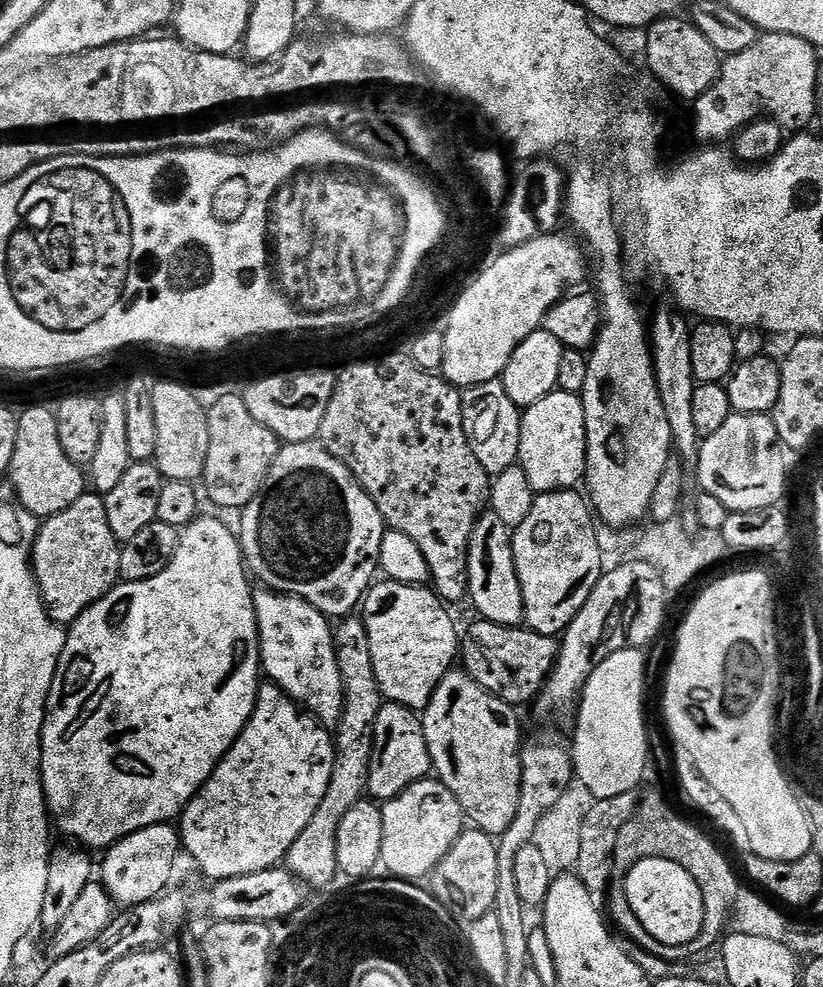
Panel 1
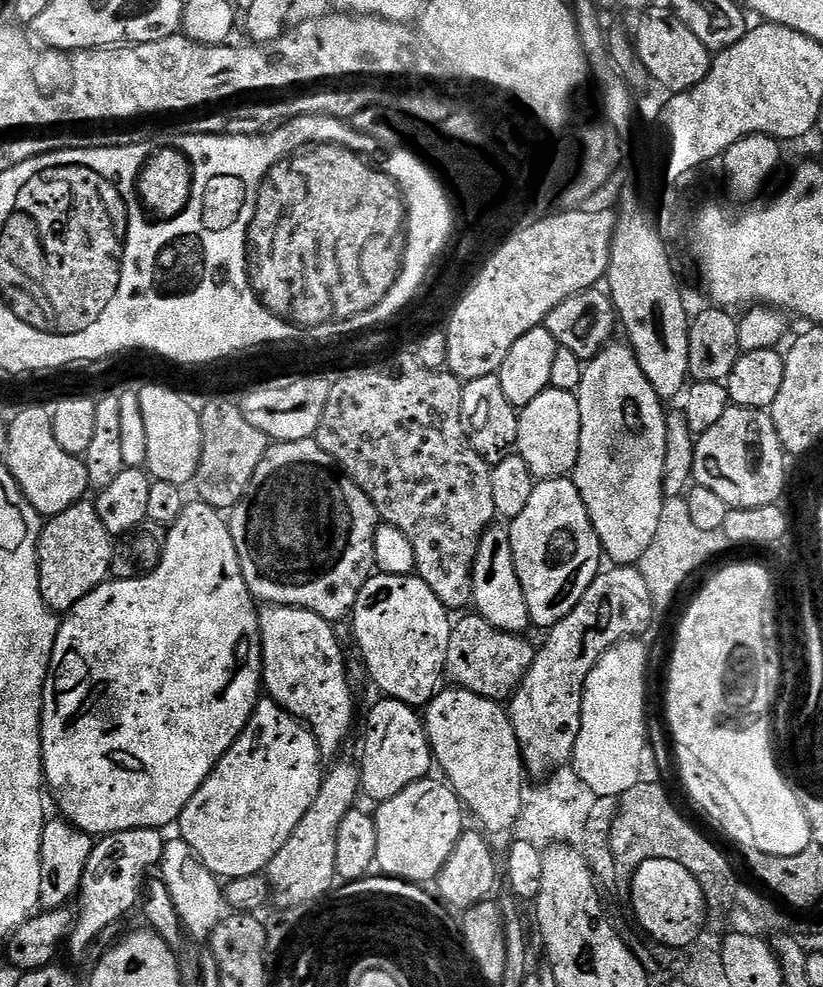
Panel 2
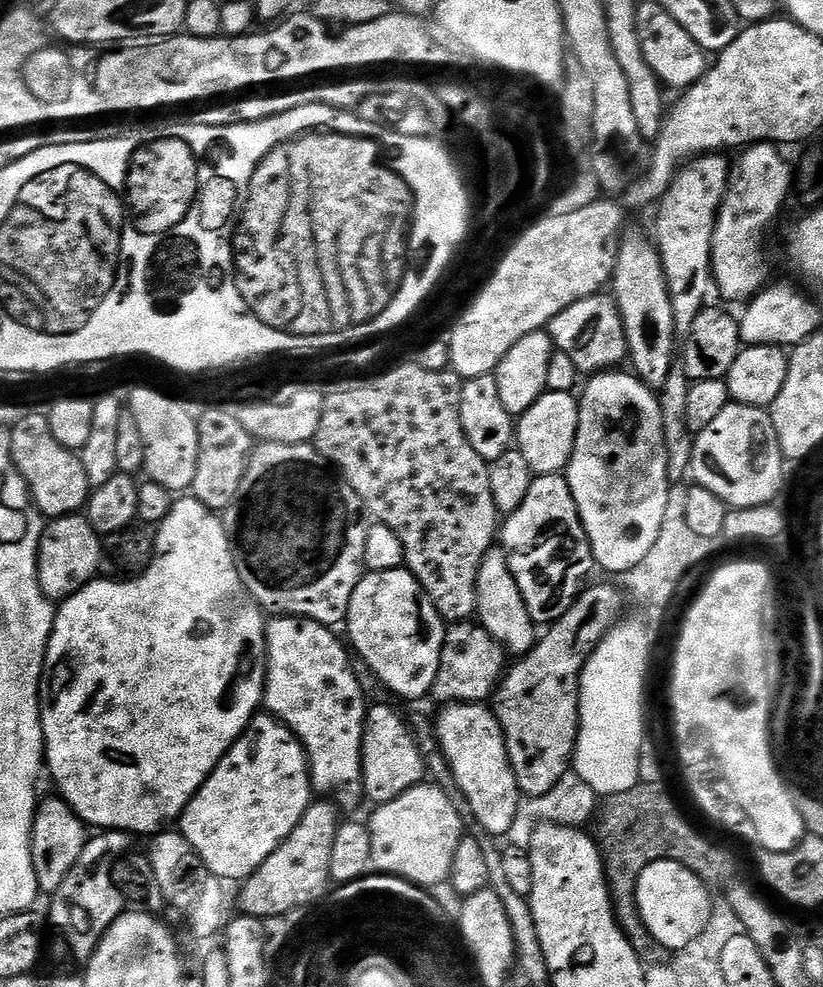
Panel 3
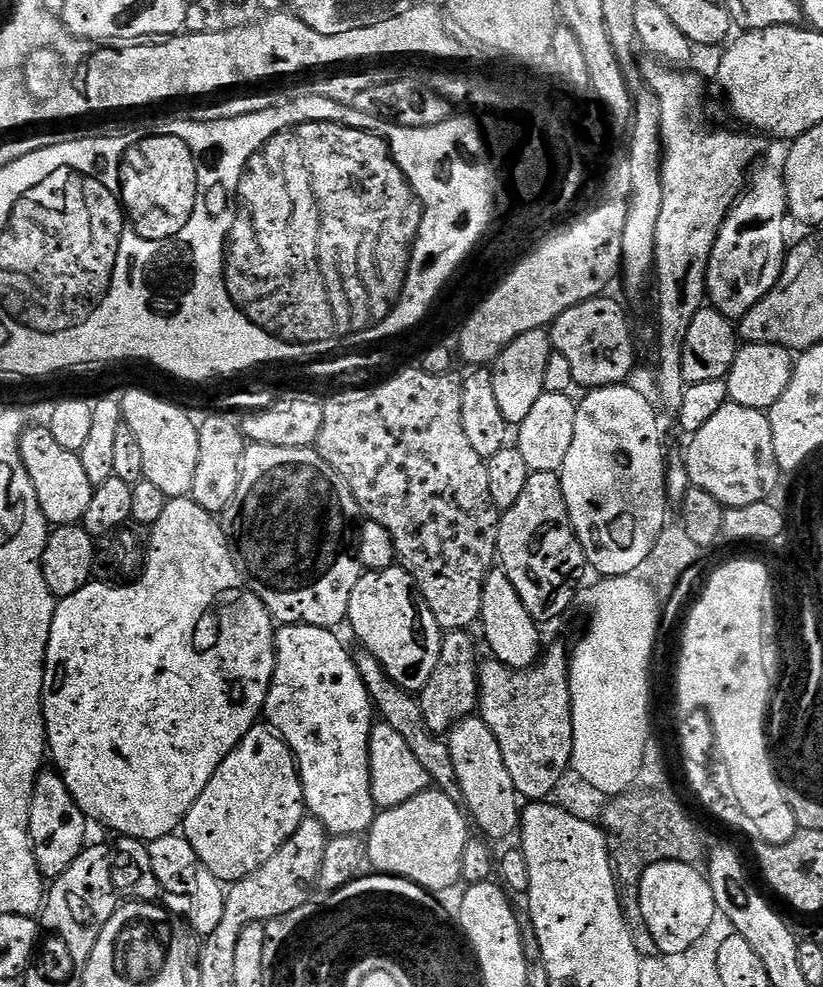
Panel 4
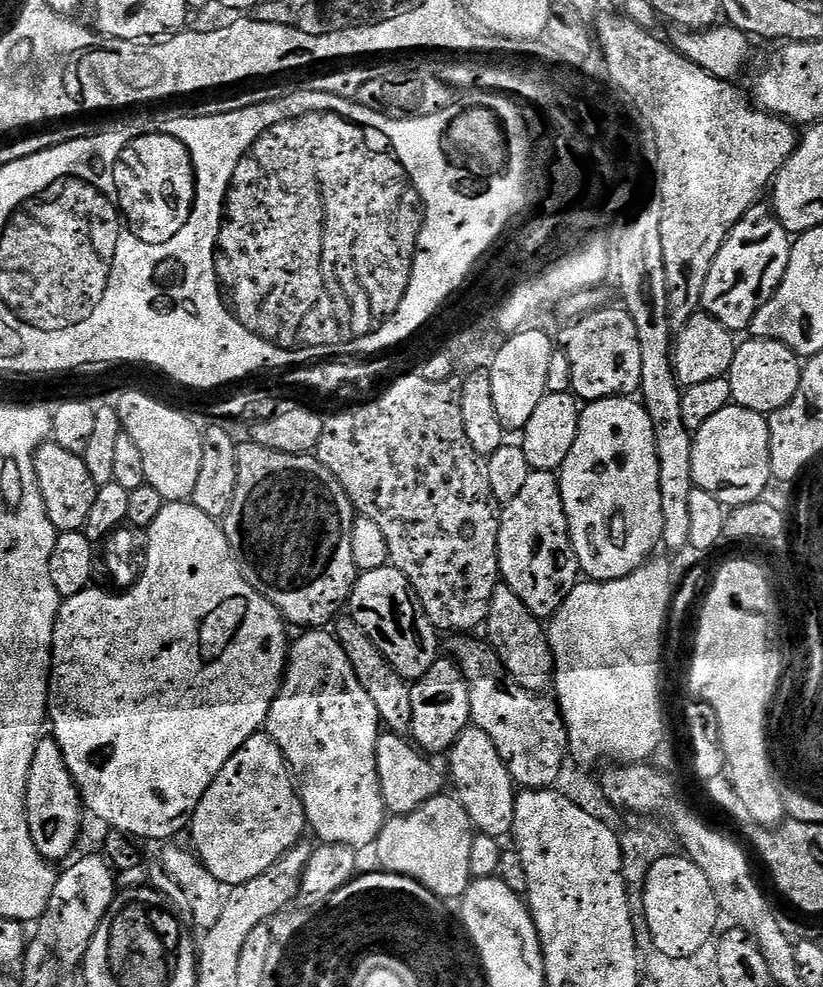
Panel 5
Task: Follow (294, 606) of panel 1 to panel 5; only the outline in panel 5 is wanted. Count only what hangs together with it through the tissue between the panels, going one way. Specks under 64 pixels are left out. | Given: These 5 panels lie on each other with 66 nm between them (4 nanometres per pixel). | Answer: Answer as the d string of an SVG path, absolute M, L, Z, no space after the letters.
M304 630L299 635L300 637L297 640L295 637L291 641L288 649L288 666L284 669L284 680L280 683L278 694L270 706L266 731L270 738L274 738L274 742L278 742L278 750L282 750L282 754L286 758L288 769L292 771L292 779L296 782L296 793L300 795L300 801L304 807L304 819L310 832L317 836L317 841L320 844L350 846L357 850L371 849L375 845L386 819L384 803L382 802L382 786L378 782L378 758L376 757L378 738L382 731L380 714L377 707L374 706L373 699L366 694L361 683L358 682L358 677L354 674L354 669L346 656L346 652L331 631Z

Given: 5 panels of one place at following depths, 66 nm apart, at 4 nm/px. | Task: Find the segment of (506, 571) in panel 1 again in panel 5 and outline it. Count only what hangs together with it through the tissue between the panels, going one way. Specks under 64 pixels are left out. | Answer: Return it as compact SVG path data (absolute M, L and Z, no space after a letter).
M498 586L490 598L490 614L486 621L488 628L487 643L498 654L504 663L504 669L525 688L533 692L543 693L544 687L551 685L554 680L554 665L552 662L552 648L548 645L548 634L541 617L530 614L526 610L526 602L514 594L506 586Z

